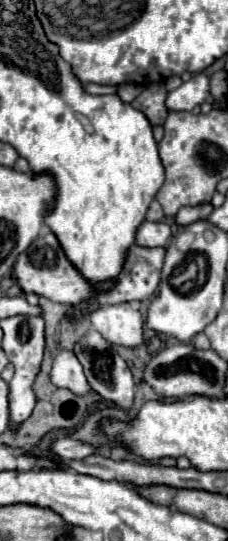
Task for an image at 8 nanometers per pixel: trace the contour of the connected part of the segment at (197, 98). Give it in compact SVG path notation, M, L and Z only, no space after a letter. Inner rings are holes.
M195 73L189 81L167 95L167 107L171 111L193 111L209 97L209 79L203 73Z

